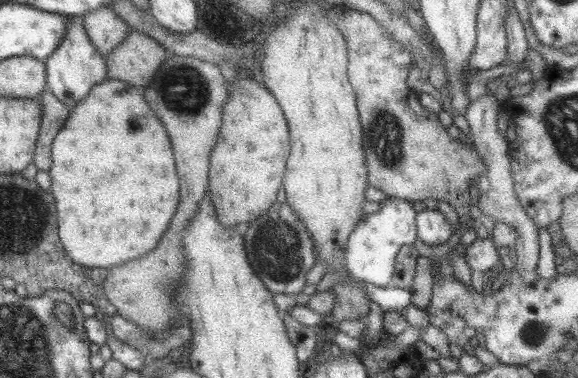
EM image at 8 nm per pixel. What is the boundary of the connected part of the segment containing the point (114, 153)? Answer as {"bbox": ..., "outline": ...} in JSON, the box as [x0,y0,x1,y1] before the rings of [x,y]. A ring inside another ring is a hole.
{"bbox":[48,79,179,269],"outline":[[[105,79],[99,84],[93,85],[87,96],[80,100],[71,108],[69,116],[65,119],[63,126],[57,131],[53,137],[50,146],[51,166],[48,173],[50,176],[51,196],[55,200],[55,208],[57,208],[57,226],[59,226],[58,240],[67,254],[68,258],[87,268],[103,268],[109,269],[115,264],[127,262],[131,258],[137,258],[141,254],[145,254],[147,250],[155,248],[159,236],[163,234],[163,230],[167,228],[175,208],[177,208],[177,192],[179,192],[179,180],[175,176],[175,166],[173,166],[173,156],[171,156],[172,146],[164,129],[163,123],[159,117],[153,112],[153,109],[147,104],[145,97],[141,93],[141,89],[131,86],[120,79]]]}

